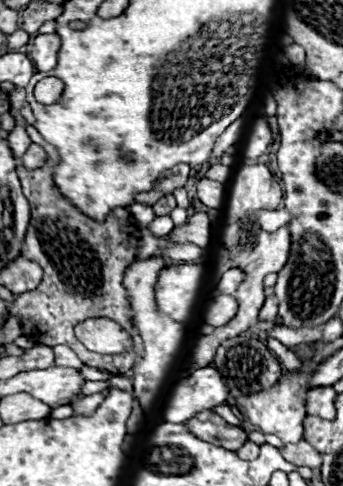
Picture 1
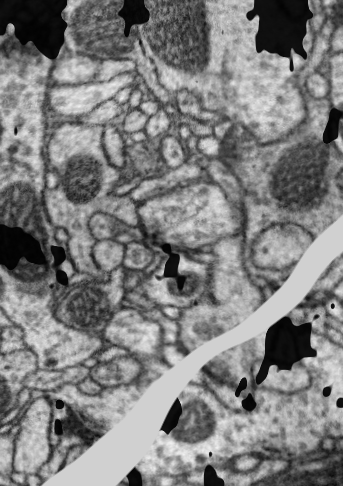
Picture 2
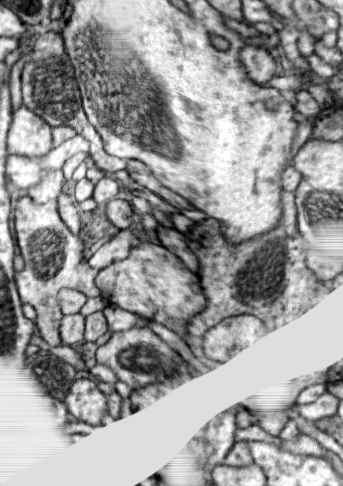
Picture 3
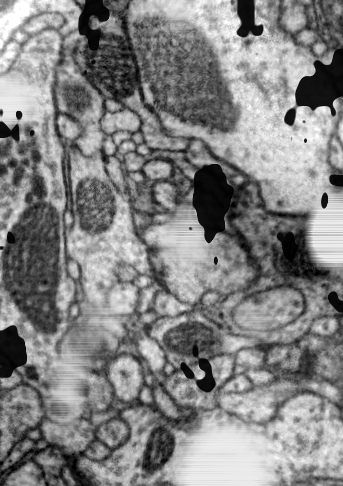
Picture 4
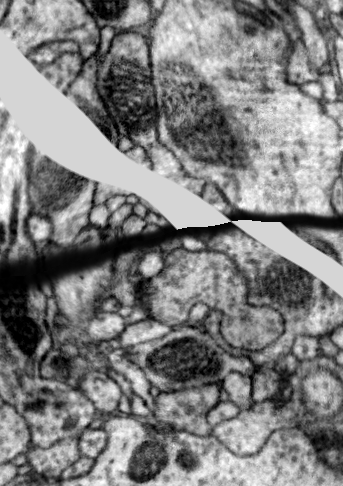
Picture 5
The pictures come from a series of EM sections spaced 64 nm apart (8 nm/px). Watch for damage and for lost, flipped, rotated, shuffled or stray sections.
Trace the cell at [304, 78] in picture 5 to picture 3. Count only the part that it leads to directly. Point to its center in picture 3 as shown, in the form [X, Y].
[261, 66]

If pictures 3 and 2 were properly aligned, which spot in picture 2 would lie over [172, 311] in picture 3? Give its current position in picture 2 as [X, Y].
[221, 236]

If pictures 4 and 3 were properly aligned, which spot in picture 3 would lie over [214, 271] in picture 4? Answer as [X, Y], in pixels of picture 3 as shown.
[168, 288]

